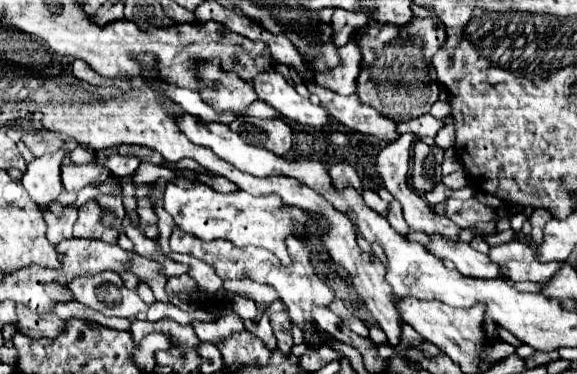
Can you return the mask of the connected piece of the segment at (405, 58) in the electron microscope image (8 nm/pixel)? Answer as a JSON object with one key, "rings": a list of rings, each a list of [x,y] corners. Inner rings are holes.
{"rings":[[[413,18],[409,26],[385,26],[377,20],[369,20],[369,26],[357,32],[357,42],[363,54],[361,76],[357,80],[357,94],[361,102],[371,104],[379,114],[391,120],[409,120],[431,110],[439,94],[431,56],[445,42],[445,26],[439,22],[439,18]],[[431,28],[435,28],[435,32],[431,32]]]}

